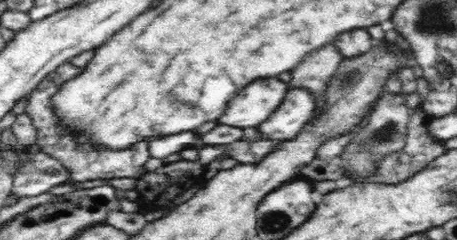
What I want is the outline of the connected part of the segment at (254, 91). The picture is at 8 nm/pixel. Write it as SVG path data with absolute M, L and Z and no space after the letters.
M277 77L256 80L232 98L218 122L236 128L254 128L278 109L287 91L287 83Z

